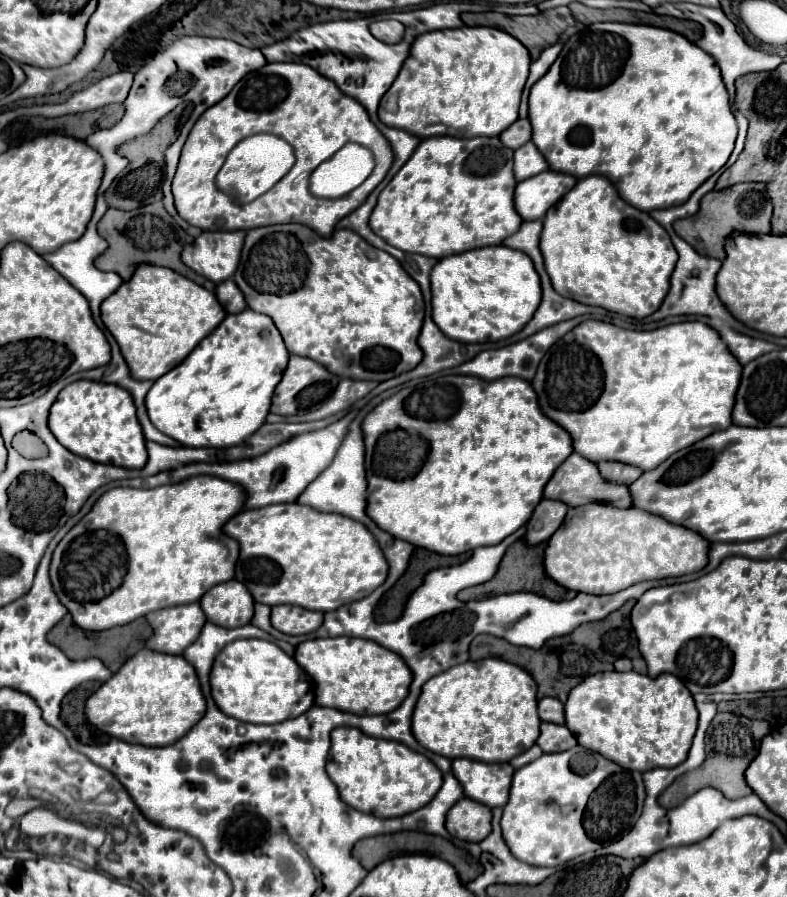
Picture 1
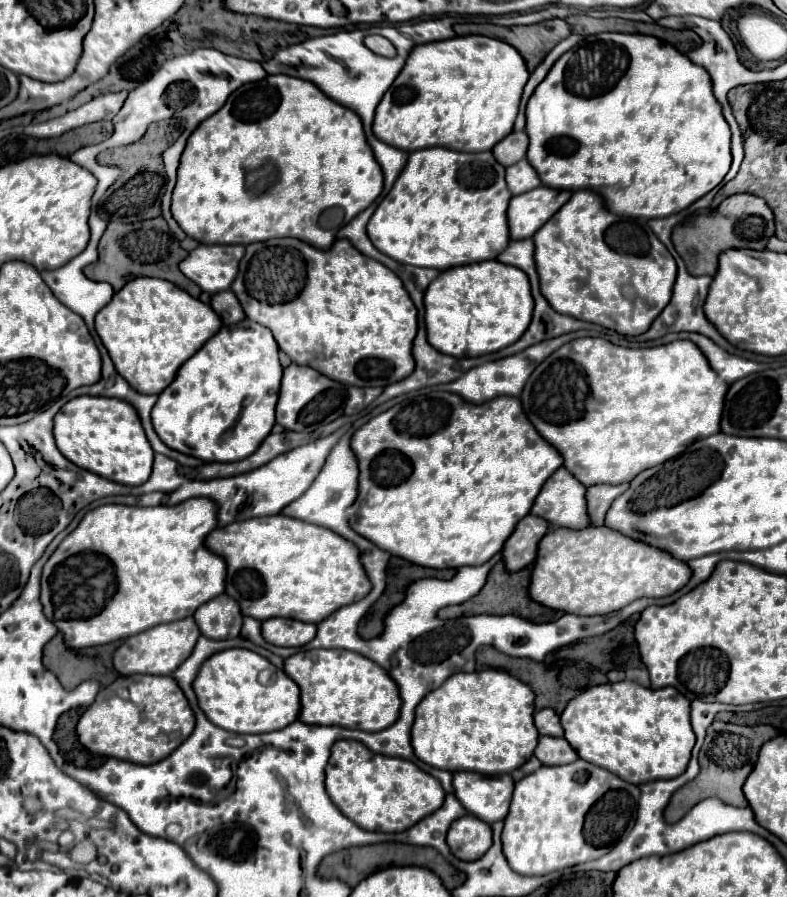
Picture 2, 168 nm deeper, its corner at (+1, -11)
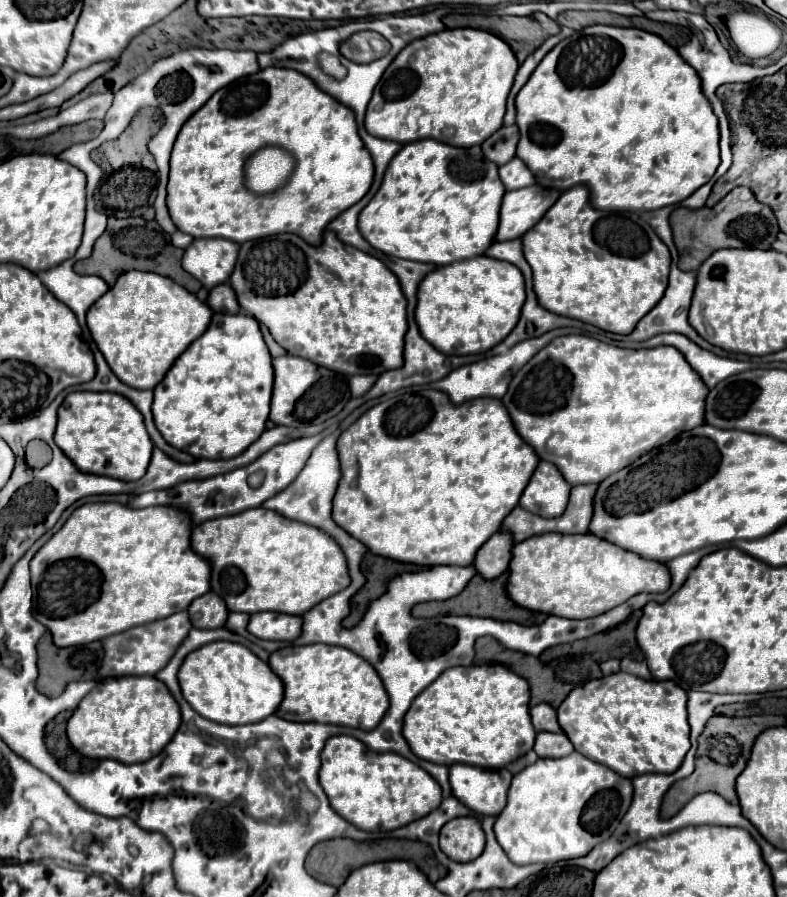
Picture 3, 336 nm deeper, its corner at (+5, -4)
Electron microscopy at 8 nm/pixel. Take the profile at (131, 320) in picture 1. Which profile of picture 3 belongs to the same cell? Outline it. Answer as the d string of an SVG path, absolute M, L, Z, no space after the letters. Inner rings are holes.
M126 271L86 315L88 329L106 363L118 379L134 389L154 389L178 359L198 339L212 319L212 309L182 285L158 273Z

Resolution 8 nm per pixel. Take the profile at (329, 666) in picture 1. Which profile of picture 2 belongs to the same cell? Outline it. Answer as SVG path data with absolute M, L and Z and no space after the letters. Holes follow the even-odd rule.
M304 650L284 660L284 672L300 686L300 720L380 732L400 716L400 692L392 676L374 660L350 650Z

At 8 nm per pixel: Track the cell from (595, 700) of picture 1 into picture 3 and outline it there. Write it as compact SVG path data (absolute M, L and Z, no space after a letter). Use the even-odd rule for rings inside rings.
M624 671L574 687L558 707L558 723L578 753L610 767L612 771L628 779L644 773L674 773L682 765L684 755L690 749L686 691L674 681L646 681Z

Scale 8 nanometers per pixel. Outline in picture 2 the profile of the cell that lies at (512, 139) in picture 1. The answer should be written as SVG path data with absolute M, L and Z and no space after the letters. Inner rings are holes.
M512 132L492 148L492 154L494 154L494 158L500 160L500 164L510 166L510 164L522 160L526 156L526 150L528 150L526 132Z

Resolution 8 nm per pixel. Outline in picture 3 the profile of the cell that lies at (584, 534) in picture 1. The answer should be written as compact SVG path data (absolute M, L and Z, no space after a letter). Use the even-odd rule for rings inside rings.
M546 533L530 537L512 549L508 575L508 597L536 613L590 619L602 615L638 593L664 593L670 587L670 573L658 561L646 561L640 555L620 549L596 535L560 535Z

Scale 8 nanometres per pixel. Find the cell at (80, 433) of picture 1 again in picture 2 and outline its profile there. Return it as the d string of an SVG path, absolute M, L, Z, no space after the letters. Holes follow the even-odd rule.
M76 396L54 418L58 450L78 468L104 476L112 482L138 486L150 478L154 452L142 430L138 412L118 398Z

